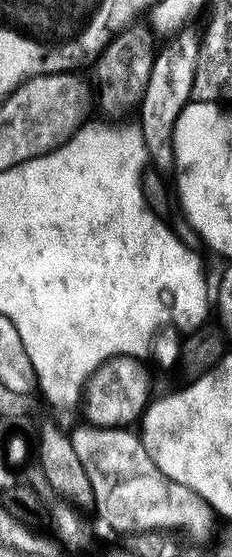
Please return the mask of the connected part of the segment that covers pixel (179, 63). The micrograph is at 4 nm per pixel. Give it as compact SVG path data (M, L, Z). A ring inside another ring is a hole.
M185 28L169 37L152 60L152 74L143 85L144 96L140 102L140 122L138 129L148 149L148 157L153 167L167 172L173 169L172 137L174 124L182 108L192 98L192 85L200 59L201 35Z

